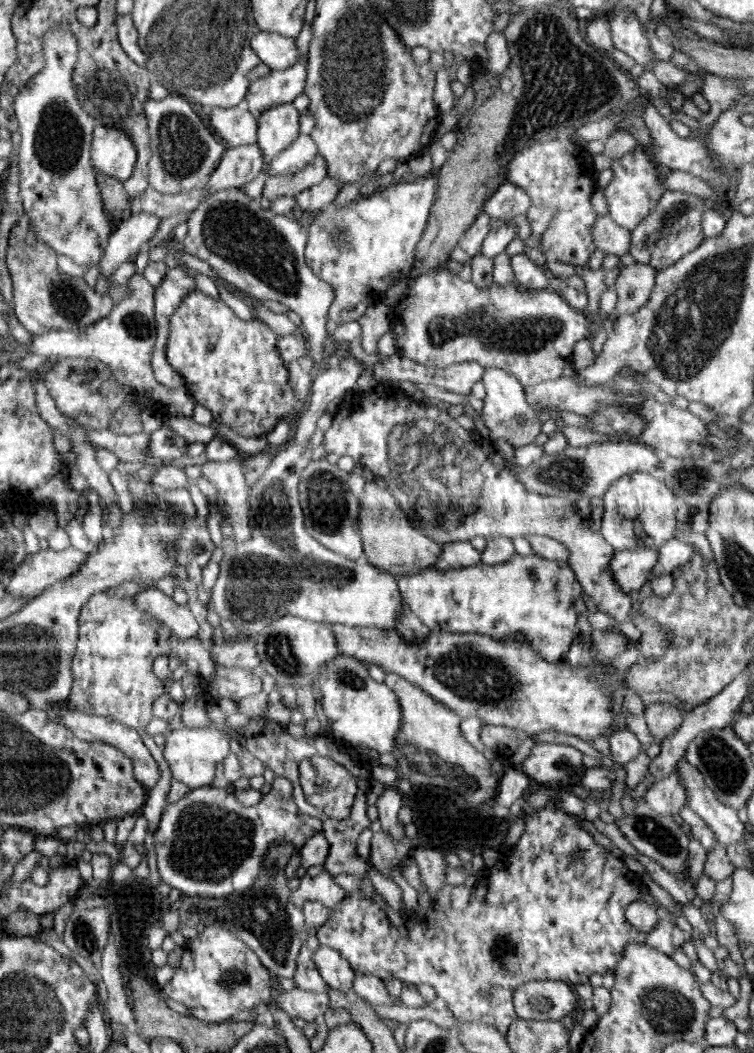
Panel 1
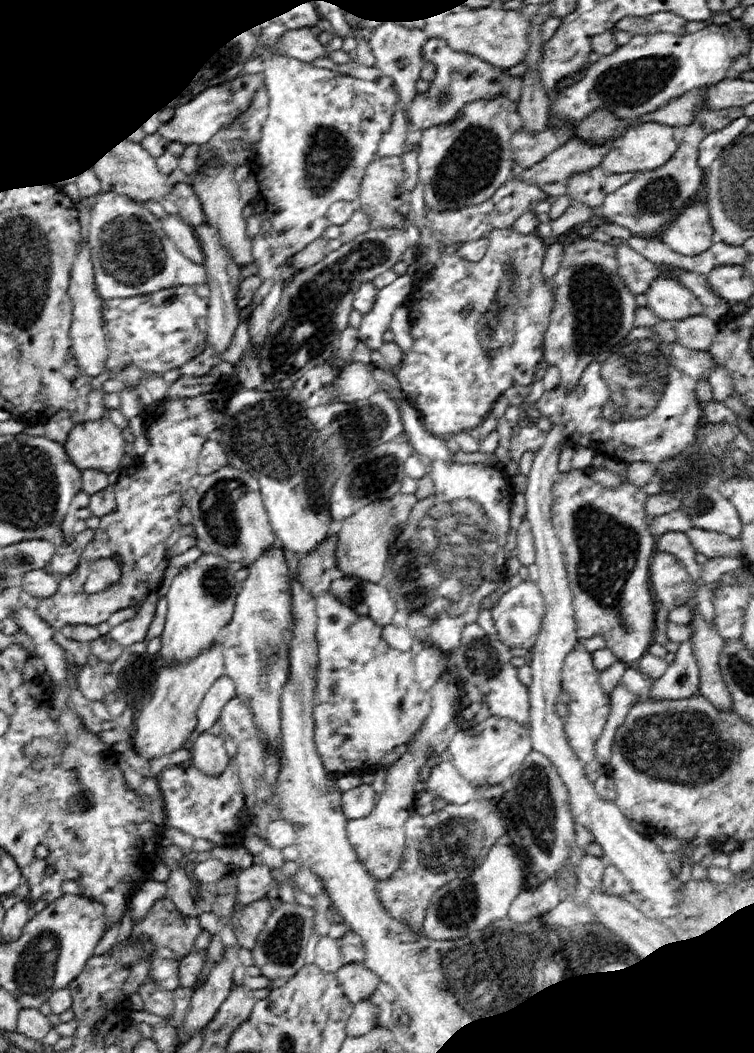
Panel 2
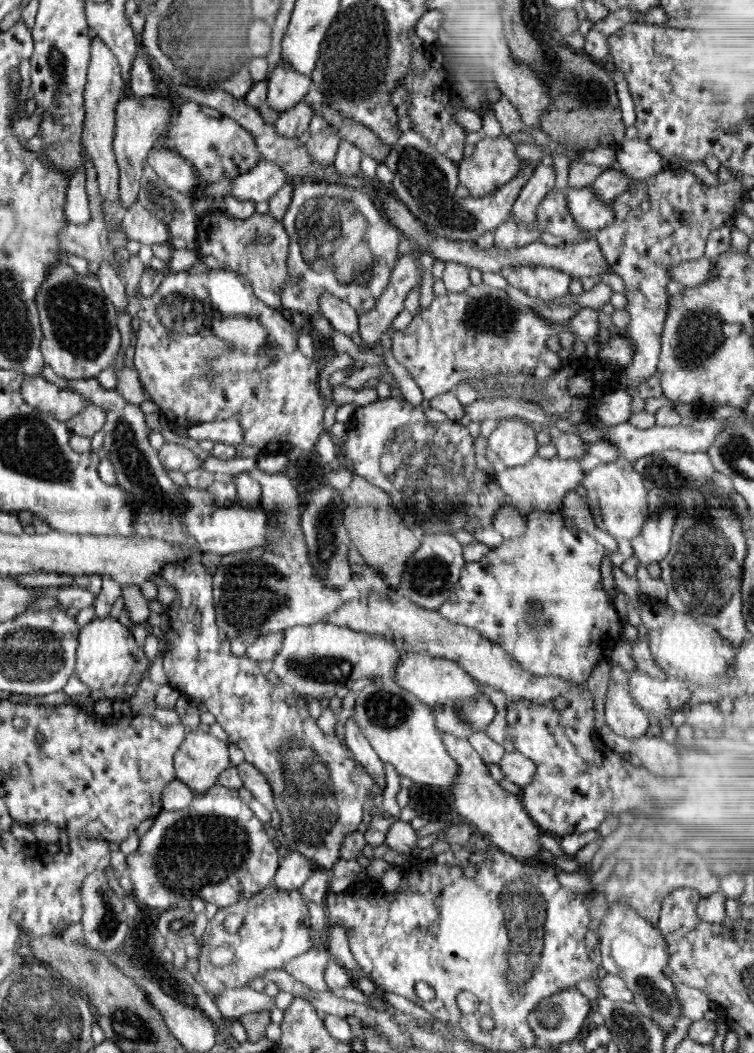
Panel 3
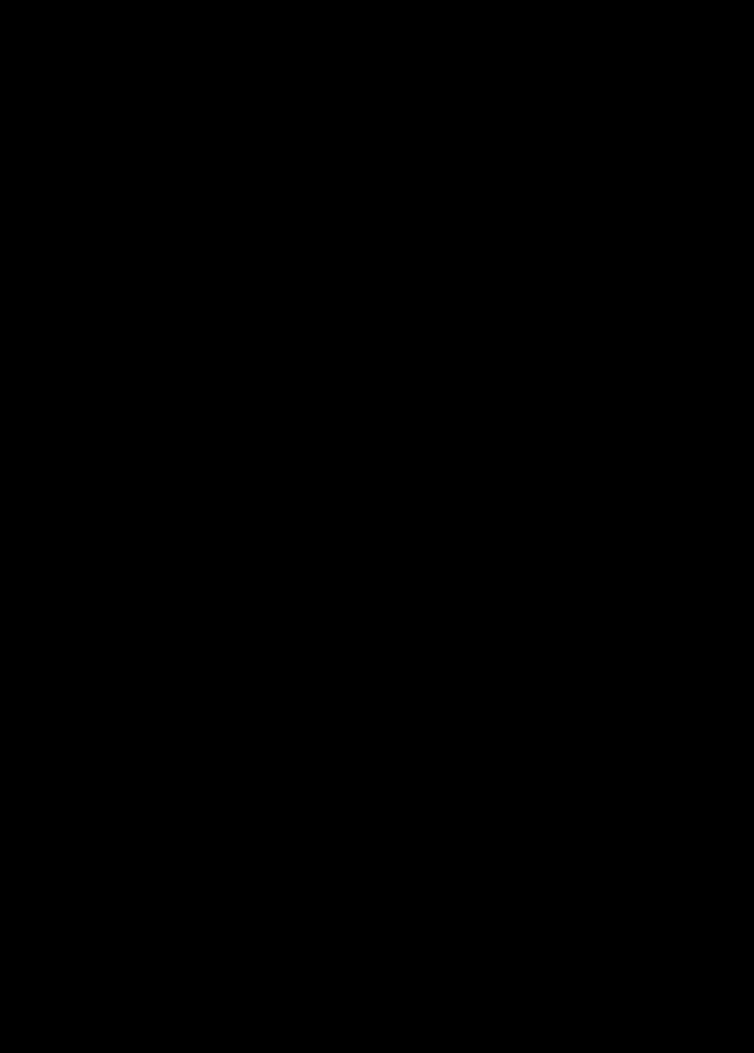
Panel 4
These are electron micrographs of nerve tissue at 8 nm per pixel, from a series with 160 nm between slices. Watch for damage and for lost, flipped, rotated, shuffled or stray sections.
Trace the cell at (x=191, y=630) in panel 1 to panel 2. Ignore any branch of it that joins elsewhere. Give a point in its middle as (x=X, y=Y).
(x=222, y=320)

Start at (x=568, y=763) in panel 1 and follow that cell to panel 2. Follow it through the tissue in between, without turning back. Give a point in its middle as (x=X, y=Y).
(x=209, y=755)

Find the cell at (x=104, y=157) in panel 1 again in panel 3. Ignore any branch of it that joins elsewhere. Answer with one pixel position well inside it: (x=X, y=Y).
(x=139, y=121)

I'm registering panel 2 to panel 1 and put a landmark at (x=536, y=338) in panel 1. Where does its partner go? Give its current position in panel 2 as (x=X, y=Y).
(x=611, y=605)

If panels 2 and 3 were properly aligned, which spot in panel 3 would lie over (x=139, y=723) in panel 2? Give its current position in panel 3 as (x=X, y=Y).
(x=472, y=820)

